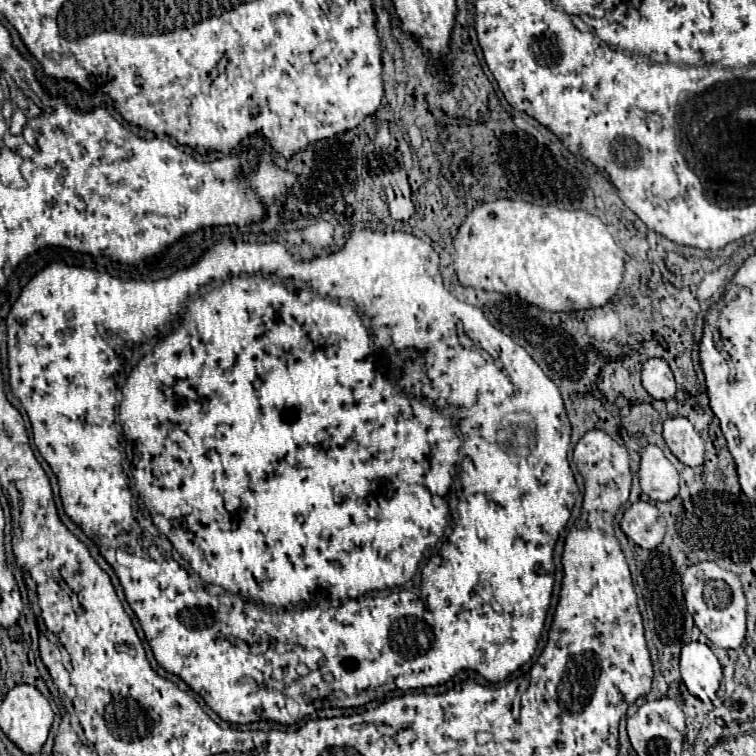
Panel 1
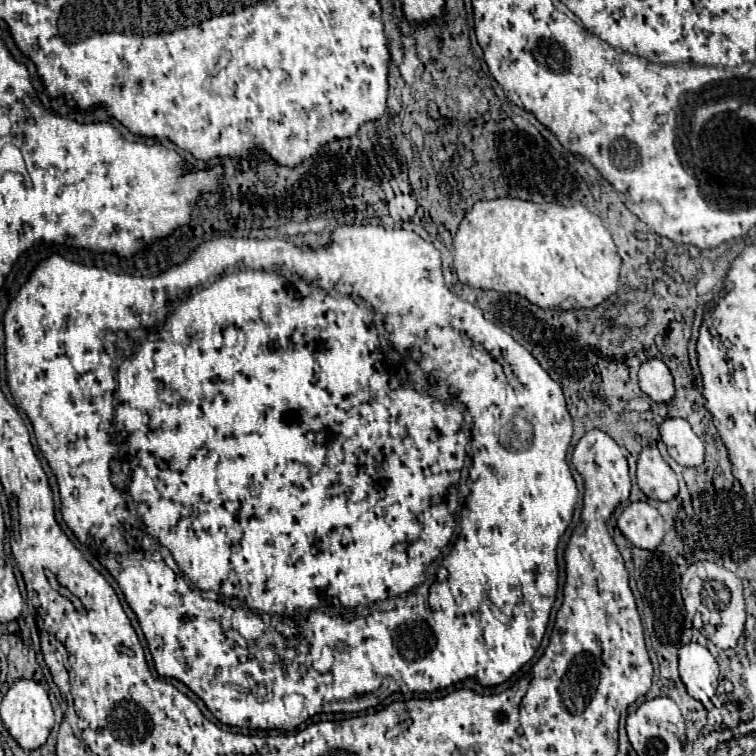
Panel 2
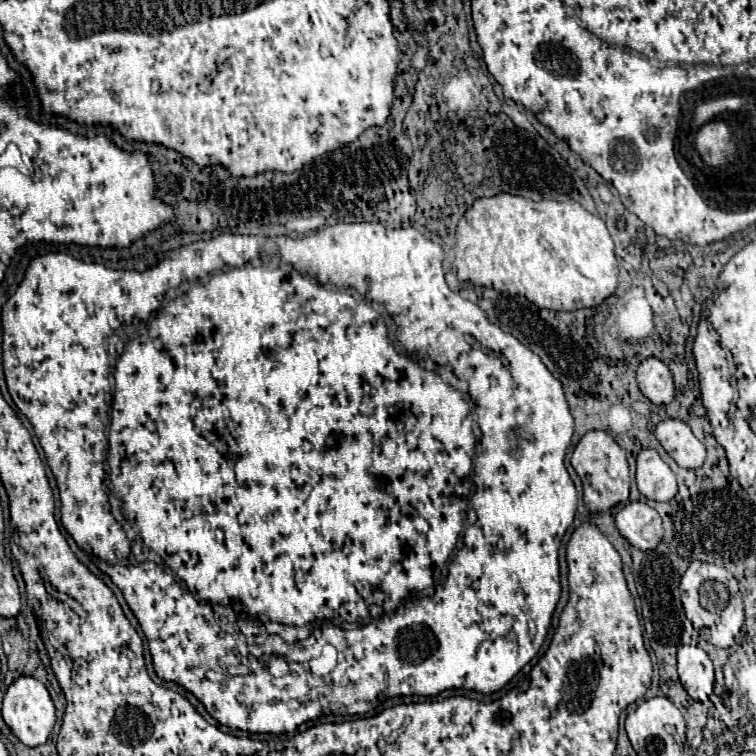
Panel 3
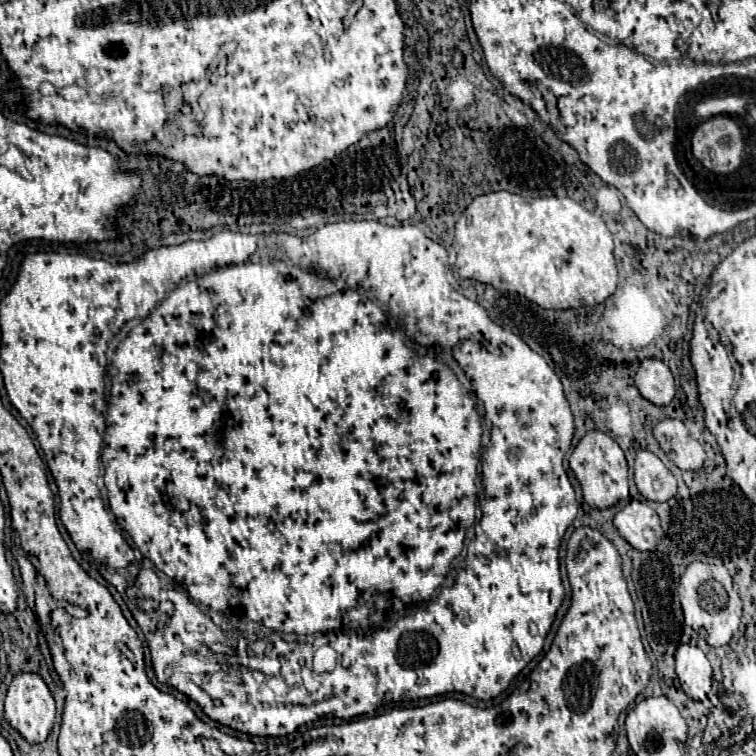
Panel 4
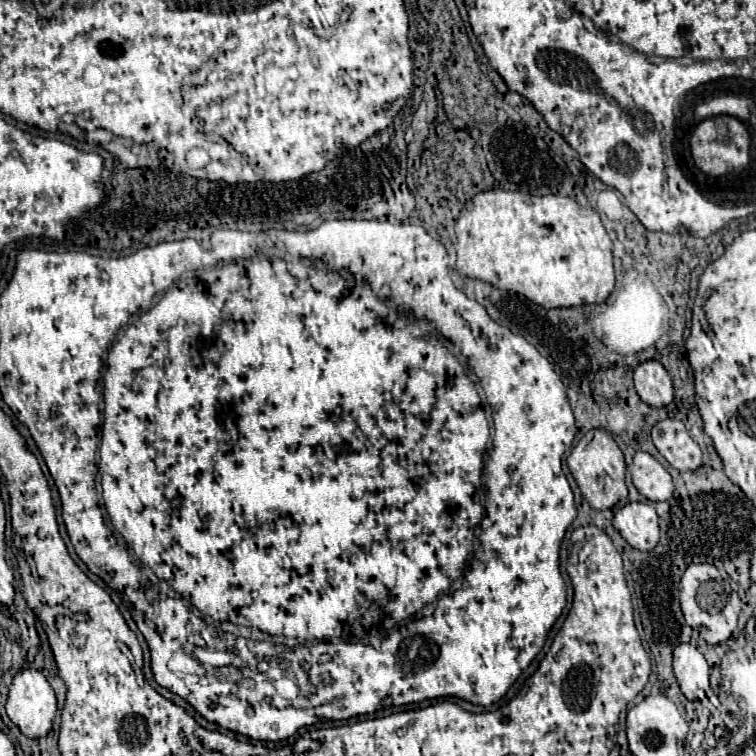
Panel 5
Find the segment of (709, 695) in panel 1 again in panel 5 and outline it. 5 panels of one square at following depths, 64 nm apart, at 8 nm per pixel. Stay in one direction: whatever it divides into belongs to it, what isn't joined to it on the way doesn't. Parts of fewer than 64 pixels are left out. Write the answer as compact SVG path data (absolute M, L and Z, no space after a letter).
M692 644L674 648L674 676L688 700L702 700L708 688L708 664Z

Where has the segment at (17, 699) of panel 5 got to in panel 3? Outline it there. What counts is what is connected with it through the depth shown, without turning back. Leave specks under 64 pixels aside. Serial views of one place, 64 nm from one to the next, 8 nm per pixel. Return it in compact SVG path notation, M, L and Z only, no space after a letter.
M20 676L8 686L8 690L4 694L2 718L10 726L10 730L20 738L22 744L40 746L48 740L48 736L54 728L54 722L56 722L54 702L52 702L46 686L40 680L36 680L34 676Z

